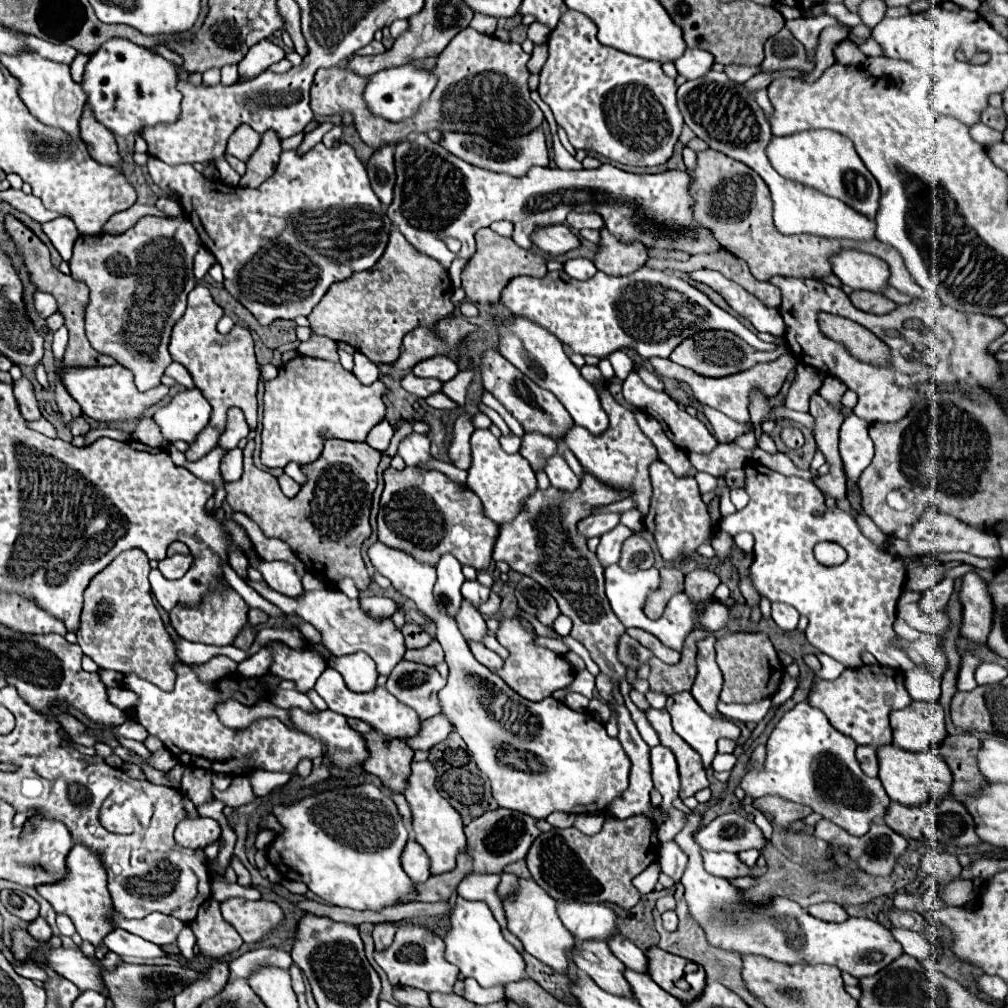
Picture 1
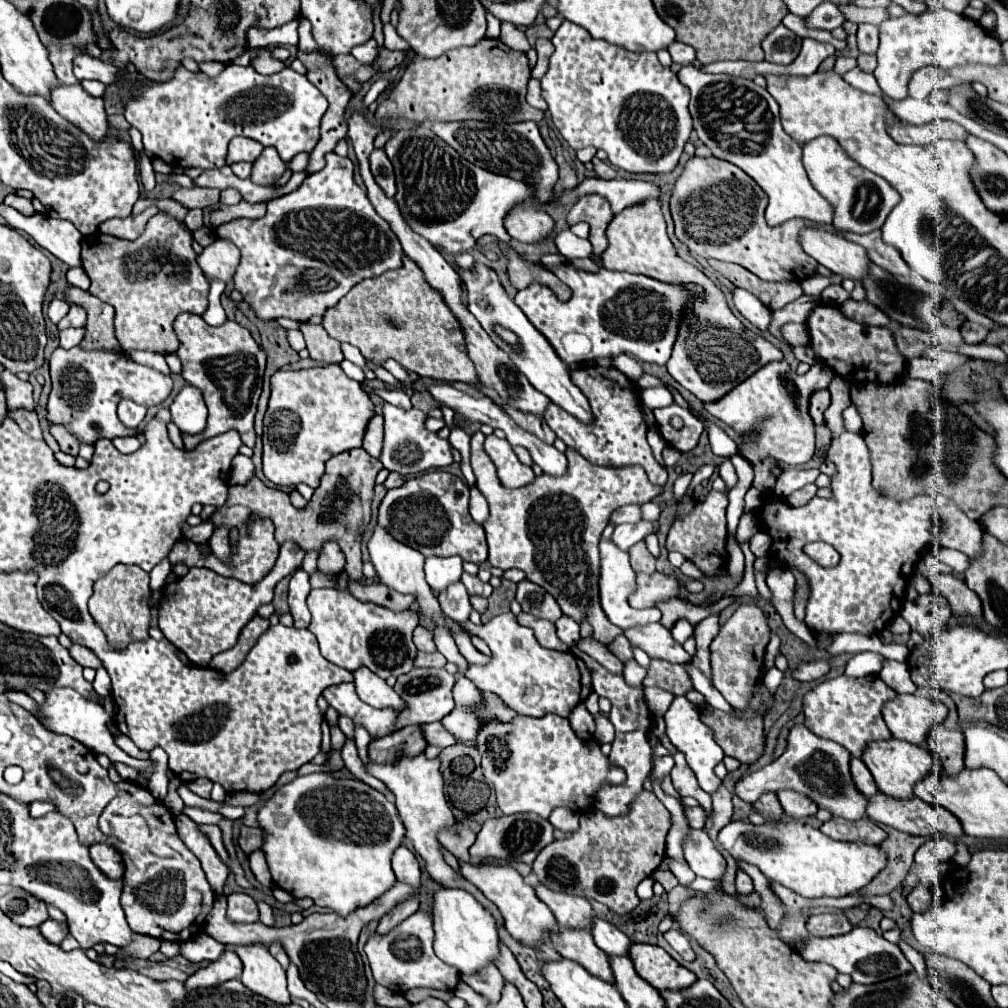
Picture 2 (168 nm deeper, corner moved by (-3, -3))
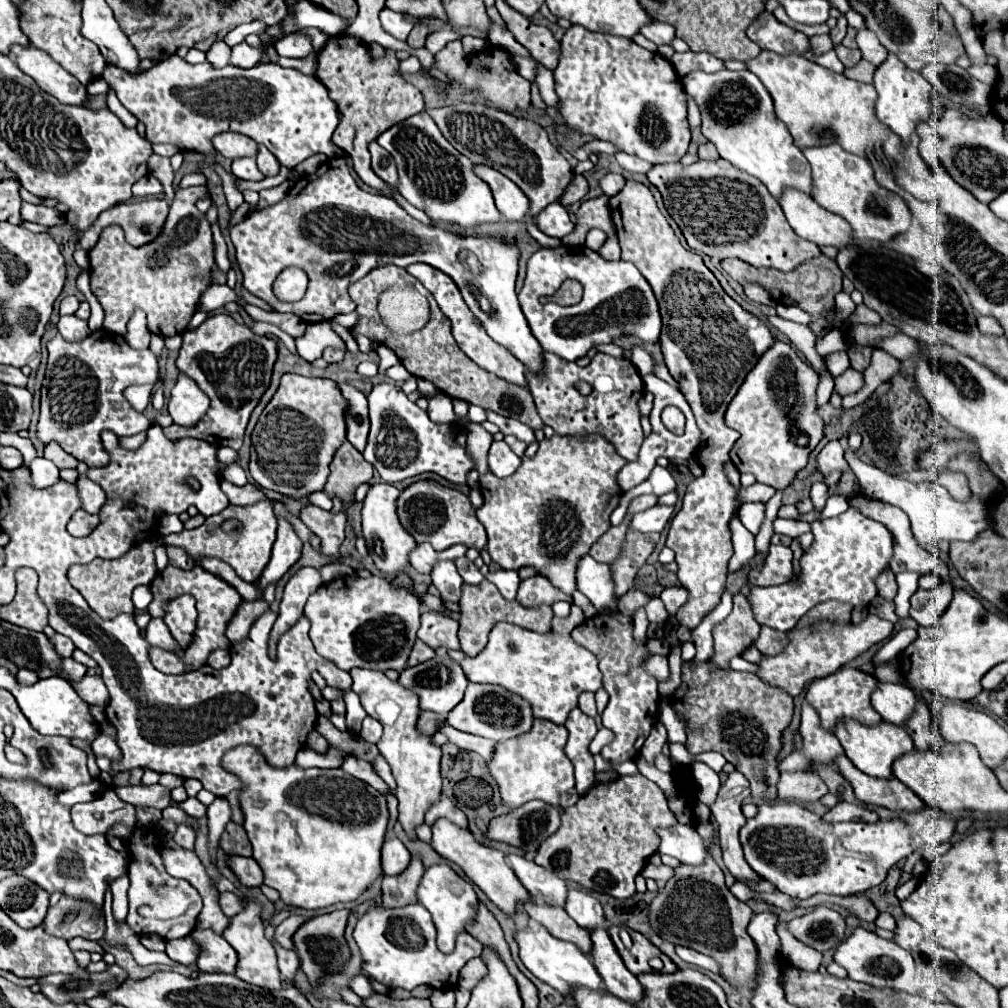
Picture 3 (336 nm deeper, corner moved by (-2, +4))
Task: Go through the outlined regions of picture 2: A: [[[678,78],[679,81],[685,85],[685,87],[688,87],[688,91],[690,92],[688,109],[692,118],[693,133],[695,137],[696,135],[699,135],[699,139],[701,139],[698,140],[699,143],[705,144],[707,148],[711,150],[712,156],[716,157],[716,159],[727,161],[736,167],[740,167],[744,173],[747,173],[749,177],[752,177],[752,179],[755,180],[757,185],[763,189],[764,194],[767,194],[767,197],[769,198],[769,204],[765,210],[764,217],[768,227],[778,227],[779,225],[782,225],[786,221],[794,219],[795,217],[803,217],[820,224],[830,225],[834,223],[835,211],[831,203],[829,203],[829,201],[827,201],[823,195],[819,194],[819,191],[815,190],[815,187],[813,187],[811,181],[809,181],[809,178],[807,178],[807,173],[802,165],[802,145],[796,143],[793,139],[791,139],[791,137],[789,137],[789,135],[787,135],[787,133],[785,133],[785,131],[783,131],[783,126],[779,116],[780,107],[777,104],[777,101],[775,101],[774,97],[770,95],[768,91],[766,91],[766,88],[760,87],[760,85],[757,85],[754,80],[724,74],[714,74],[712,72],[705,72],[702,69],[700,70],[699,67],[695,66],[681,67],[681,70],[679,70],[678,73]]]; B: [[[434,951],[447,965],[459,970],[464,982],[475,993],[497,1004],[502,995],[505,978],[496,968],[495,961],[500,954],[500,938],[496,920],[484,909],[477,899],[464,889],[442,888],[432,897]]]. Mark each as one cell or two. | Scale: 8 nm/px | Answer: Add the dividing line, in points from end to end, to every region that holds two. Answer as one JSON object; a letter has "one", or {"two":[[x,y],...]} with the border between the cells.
{"A":"one","B":{"two":[[494,964],[490,964],[478,974],[462,977]]}}

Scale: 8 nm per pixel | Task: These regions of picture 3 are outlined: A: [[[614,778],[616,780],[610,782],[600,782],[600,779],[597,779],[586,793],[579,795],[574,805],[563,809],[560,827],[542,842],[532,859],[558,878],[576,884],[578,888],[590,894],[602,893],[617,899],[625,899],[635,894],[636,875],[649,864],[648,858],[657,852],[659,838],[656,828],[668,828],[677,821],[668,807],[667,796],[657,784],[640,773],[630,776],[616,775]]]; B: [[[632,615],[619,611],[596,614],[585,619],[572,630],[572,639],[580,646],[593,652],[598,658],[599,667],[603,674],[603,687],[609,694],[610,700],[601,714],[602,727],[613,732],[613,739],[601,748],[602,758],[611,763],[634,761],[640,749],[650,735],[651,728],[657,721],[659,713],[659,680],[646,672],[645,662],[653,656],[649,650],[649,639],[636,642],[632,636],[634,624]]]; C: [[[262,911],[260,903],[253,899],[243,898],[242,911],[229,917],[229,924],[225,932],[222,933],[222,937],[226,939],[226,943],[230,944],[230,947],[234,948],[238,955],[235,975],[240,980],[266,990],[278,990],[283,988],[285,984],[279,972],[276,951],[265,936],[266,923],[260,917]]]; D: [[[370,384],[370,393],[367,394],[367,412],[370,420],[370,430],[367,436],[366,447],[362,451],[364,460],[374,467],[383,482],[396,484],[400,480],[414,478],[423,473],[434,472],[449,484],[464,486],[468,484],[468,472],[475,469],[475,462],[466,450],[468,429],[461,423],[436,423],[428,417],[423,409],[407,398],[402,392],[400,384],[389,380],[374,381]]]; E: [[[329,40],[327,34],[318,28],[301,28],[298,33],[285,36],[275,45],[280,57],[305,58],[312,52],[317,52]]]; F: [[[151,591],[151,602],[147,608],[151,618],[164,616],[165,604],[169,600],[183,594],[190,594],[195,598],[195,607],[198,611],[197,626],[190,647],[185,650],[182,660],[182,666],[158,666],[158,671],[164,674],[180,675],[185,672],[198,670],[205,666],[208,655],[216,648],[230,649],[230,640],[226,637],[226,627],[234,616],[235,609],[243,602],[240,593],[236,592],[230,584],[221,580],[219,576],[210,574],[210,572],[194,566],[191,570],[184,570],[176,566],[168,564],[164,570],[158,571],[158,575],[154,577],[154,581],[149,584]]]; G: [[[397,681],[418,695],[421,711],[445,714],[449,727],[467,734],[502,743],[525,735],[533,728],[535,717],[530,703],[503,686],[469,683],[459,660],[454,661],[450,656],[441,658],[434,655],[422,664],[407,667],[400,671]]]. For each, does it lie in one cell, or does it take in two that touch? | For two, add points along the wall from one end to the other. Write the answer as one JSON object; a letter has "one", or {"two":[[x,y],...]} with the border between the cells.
{"A":"one","B":"one","C":"one","D":"one","E":{"two":[[296,34],[306,34],[312,40],[314,51]]},"F":"one","G":{"two":[[468,682],[462,699],[446,714]]}}

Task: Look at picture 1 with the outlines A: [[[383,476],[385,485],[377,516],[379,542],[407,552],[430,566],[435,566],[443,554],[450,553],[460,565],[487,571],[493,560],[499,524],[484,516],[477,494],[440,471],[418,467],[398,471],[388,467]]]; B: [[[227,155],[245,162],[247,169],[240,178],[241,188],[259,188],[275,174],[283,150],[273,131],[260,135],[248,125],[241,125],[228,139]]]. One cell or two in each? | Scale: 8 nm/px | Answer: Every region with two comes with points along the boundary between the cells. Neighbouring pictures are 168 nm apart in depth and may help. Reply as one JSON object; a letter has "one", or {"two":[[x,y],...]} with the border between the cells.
{"A":"one","B":{"two":[[262,135],[253,154],[245,163]]}}

